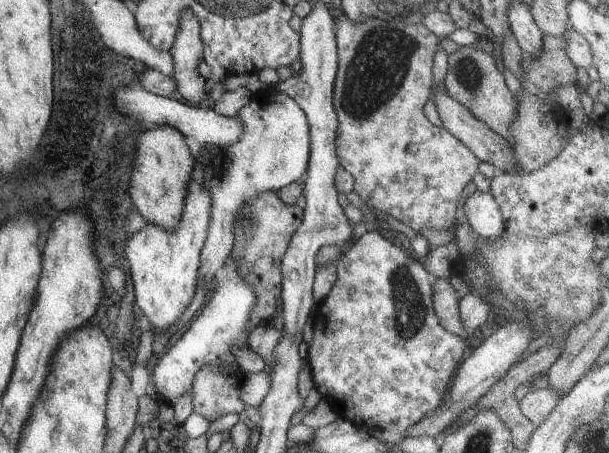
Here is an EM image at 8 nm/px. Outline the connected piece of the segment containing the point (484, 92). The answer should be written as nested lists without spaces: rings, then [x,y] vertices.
[[[471,45],[458,46],[454,52],[447,54],[448,68],[446,69],[442,85],[449,97],[463,104],[480,122],[483,122],[489,129],[492,129],[497,135],[508,141],[508,127],[511,120],[515,117],[516,103],[518,101],[505,86],[501,72],[497,70],[494,62],[493,55],[488,55],[487,52],[473,48]]]

